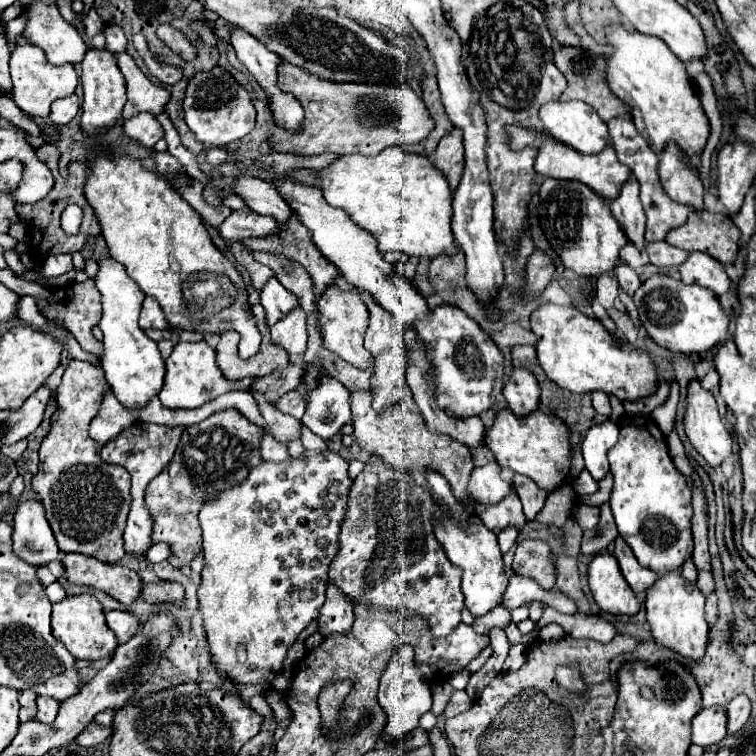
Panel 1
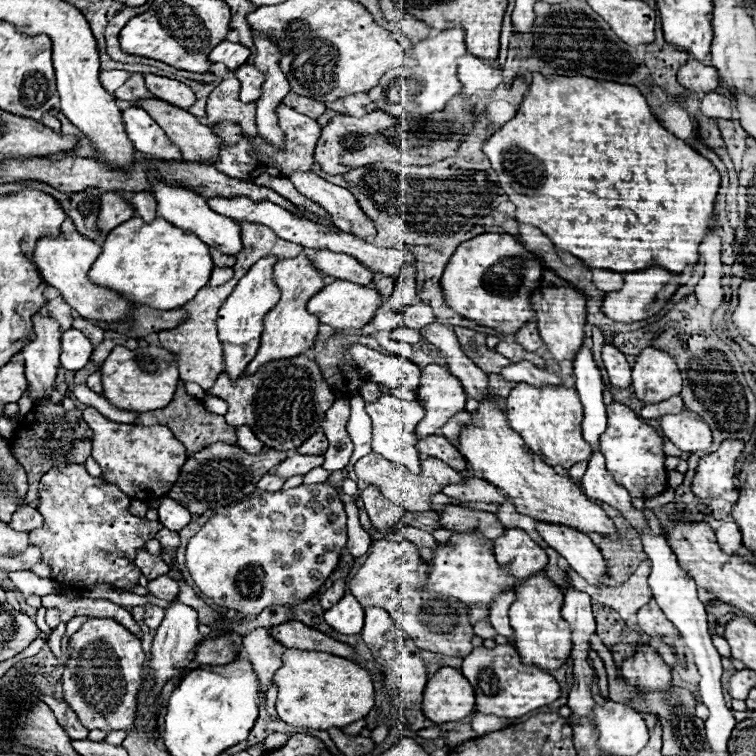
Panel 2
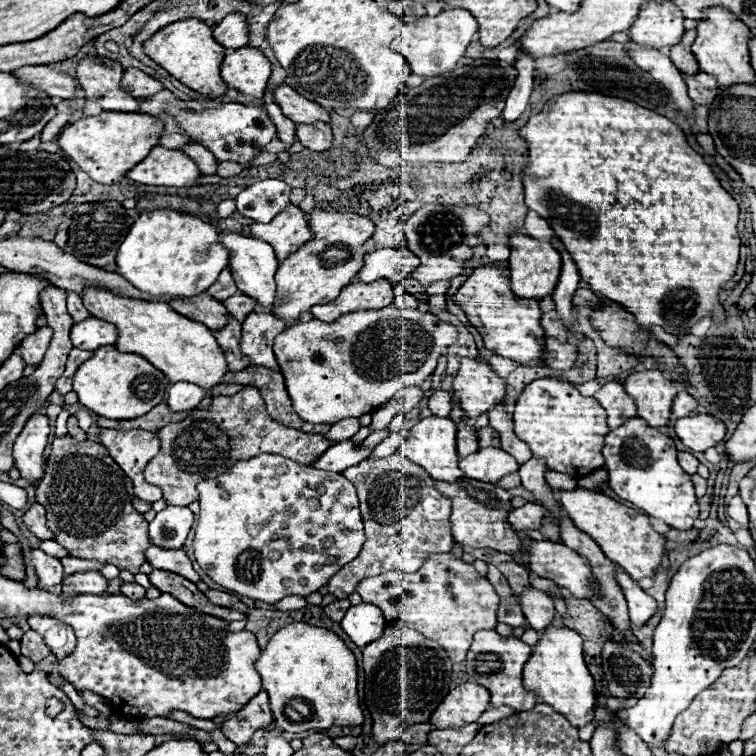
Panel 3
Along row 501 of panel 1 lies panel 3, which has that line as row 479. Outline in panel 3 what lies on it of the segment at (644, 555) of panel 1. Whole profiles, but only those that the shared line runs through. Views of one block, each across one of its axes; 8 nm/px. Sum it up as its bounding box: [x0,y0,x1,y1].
[602,416,698,530]

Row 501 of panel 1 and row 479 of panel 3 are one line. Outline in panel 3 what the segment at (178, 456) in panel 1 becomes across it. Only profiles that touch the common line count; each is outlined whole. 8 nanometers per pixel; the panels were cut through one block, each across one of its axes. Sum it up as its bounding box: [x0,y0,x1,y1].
[144,386,332,506]

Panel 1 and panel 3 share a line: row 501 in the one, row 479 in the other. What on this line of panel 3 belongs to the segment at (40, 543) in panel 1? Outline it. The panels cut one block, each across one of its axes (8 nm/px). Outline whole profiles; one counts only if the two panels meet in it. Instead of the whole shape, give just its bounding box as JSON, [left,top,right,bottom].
[14,410,50,482]

